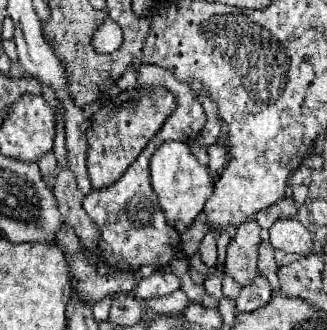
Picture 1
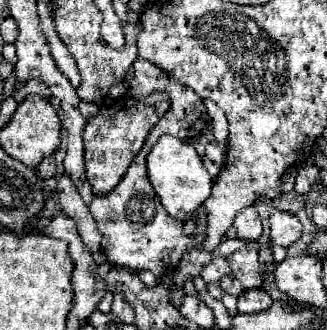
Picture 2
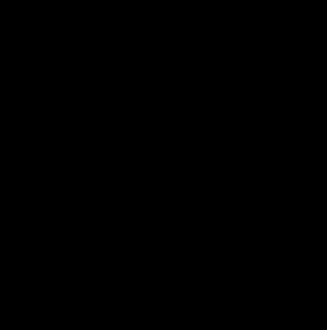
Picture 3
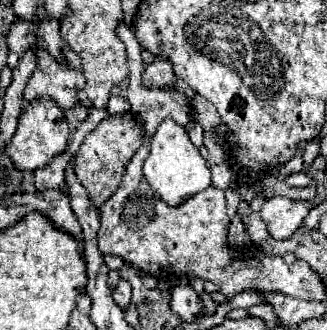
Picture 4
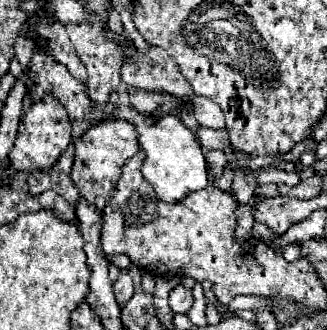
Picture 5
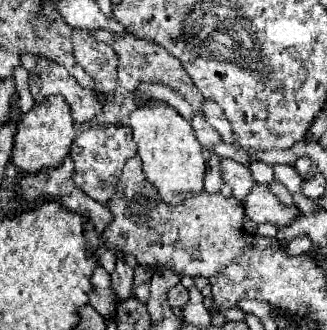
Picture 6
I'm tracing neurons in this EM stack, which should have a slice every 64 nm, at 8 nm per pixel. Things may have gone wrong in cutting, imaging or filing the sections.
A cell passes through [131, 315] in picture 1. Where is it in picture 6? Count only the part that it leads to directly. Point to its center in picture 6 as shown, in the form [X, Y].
[122, 280]

